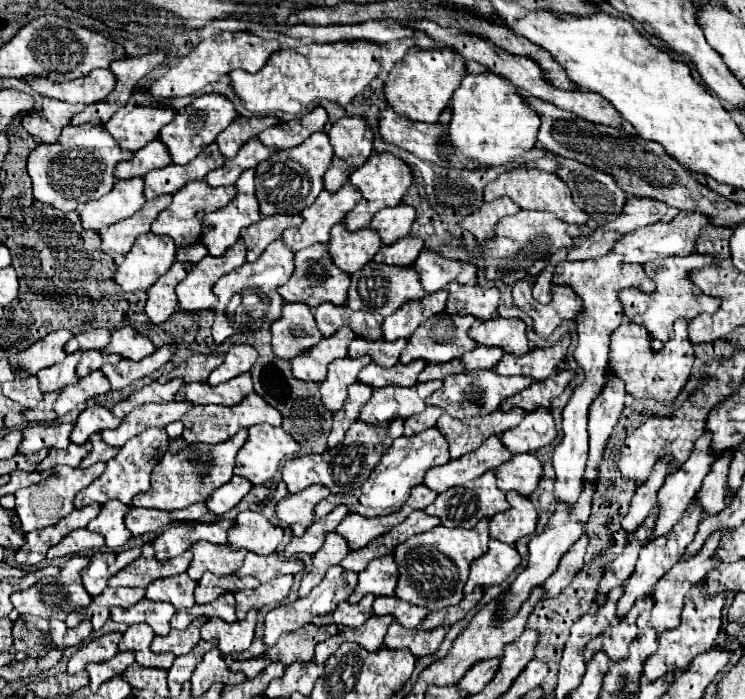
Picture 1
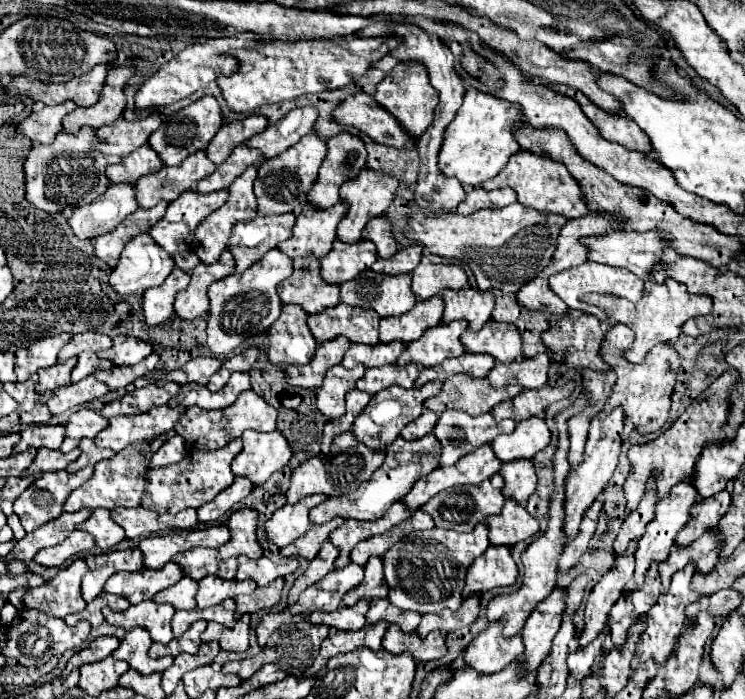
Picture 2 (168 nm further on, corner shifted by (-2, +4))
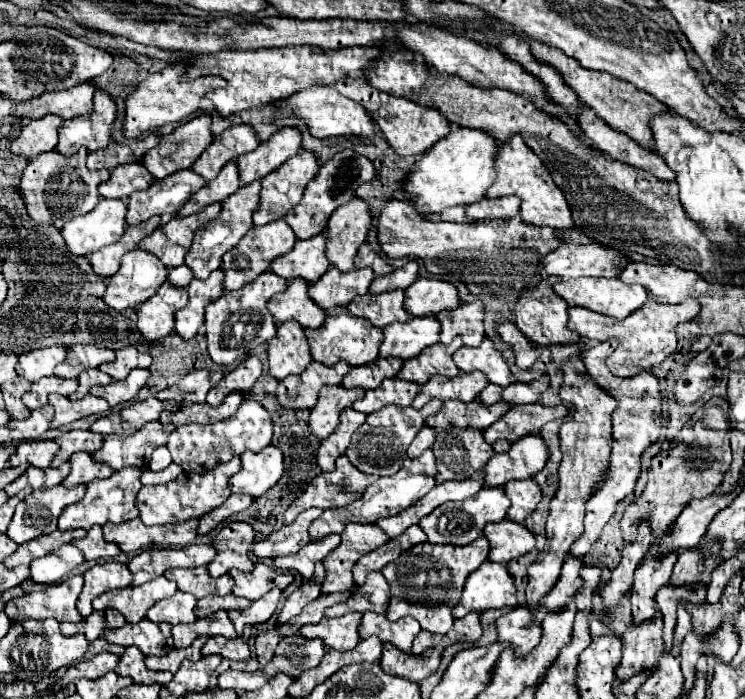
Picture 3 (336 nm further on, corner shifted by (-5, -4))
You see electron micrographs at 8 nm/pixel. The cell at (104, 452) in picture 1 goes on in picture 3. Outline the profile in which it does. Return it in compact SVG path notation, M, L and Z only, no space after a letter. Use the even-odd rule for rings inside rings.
M84 451L74 453L70 457L70 467L72 467L70 475L62 481L62 485L68 487L68 489L76 487L80 483L86 485L86 483L90 483L94 479L106 479L106 477L110 477L114 473L114 471L110 471L110 467L94 463L92 457L88 453L84 453Z

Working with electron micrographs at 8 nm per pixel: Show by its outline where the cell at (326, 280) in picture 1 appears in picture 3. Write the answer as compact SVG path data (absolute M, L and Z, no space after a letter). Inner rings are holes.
M294 279L288 283L288 289L274 295L270 303L266 303L268 311L272 313L276 323L284 321L298 321L302 327L316 329L324 323L326 313L306 295L308 283L302 283L302 279Z

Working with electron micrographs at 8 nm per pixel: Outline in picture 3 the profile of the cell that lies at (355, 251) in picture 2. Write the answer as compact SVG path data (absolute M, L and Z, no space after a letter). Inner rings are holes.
M330 267L322 275L322 279L318 279L318 283L308 287L308 295L324 311L336 305L346 307L356 295L368 293L372 279L374 279L374 273L370 269L340 273L340 271L334 271L334 267Z

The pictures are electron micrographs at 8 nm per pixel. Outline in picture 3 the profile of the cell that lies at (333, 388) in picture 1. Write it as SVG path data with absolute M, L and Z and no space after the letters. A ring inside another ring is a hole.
M324 387L318 395L316 407L310 411L308 429L320 441L326 439L338 425L338 417L340 417L338 401L340 401L342 391L344 391L342 387Z

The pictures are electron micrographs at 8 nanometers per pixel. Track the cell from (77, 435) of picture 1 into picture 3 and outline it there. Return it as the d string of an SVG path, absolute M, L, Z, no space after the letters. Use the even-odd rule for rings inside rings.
M66 431L56 439L56 443L60 445L60 451L52 459L50 467L60 467L76 451L86 451L86 453L98 451L102 447L102 435L94 435L92 431Z

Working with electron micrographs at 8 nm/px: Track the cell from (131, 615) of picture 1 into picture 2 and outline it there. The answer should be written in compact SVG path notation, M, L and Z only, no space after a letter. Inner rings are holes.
M153 601L131 605L127 611L113 611L109 607L103 607L103 617L107 623L119 625L123 629L141 625L151 633L151 639L159 643L169 643L173 639L173 631L171 631L173 613L175 609L169 603L159 605Z

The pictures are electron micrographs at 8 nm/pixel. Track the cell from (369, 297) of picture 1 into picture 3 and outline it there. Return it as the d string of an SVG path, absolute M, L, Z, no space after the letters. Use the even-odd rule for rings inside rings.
M390 291L382 295L362 295L348 305L348 311L354 317L368 319L374 327L384 329L390 323L406 323L410 315L406 315L404 307L404 291Z

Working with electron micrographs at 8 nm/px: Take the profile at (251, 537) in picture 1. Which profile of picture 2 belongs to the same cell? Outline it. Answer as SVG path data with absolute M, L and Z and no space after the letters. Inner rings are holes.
M239 509L229 517L231 539L219 549L219 559L247 555L251 559L263 557L263 547L257 541L259 513L255 509Z

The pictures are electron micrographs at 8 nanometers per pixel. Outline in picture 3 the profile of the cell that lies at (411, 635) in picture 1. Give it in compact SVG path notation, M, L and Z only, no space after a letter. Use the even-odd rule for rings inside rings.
M390 643L383 645L380 667L386 673L403 677L411 682L420 683L430 677L440 665L440 653L436 649L426 651L424 657L402 652Z

